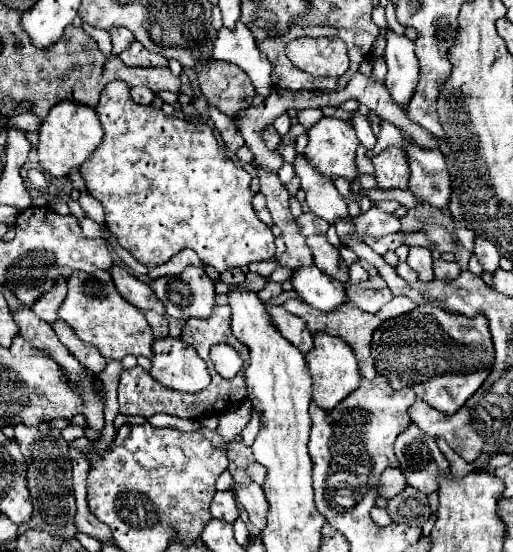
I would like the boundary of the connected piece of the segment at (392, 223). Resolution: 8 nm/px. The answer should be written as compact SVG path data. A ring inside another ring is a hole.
M370 207L360 217L354 217L354 225L358 237L366 237L366 235L382 237L400 231L400 219L394 213L384 213L378 207Z

